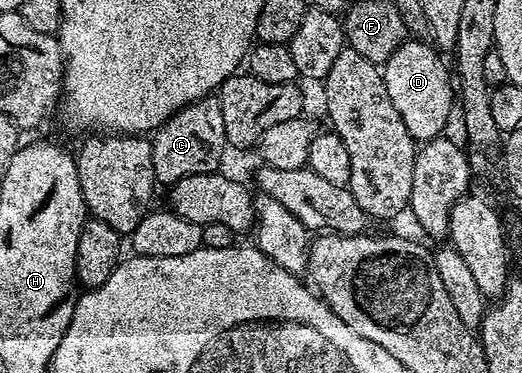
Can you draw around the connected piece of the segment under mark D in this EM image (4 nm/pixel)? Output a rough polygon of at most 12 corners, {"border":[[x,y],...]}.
{"border":[[413,37],[383,64],[414,141],[438,138],[455,83],[436,46]]}

